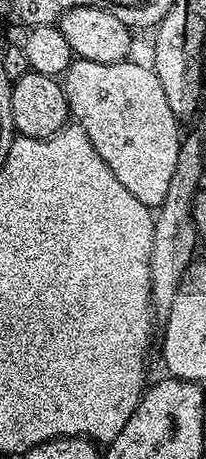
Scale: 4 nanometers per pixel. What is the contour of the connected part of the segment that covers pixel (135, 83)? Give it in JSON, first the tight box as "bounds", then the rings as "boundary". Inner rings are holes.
{"bounds":[61,57,181,209],"boundary":[[[78,57],[72,58],[66,71],[61,76],[63,92],[67,98],[67,109],[70,118],[82,129],[85,137],[97,149],[101,161],[109,165],[113,177],[137,197],[146,207],[158,209],[165,201],[169,180],[177,161],[181,140],[180,120],[176,119],[173,109],[169,109],[169,100],[161,90],[161,81],[157,81],[157,73],[143,63],[102,63]]]}

